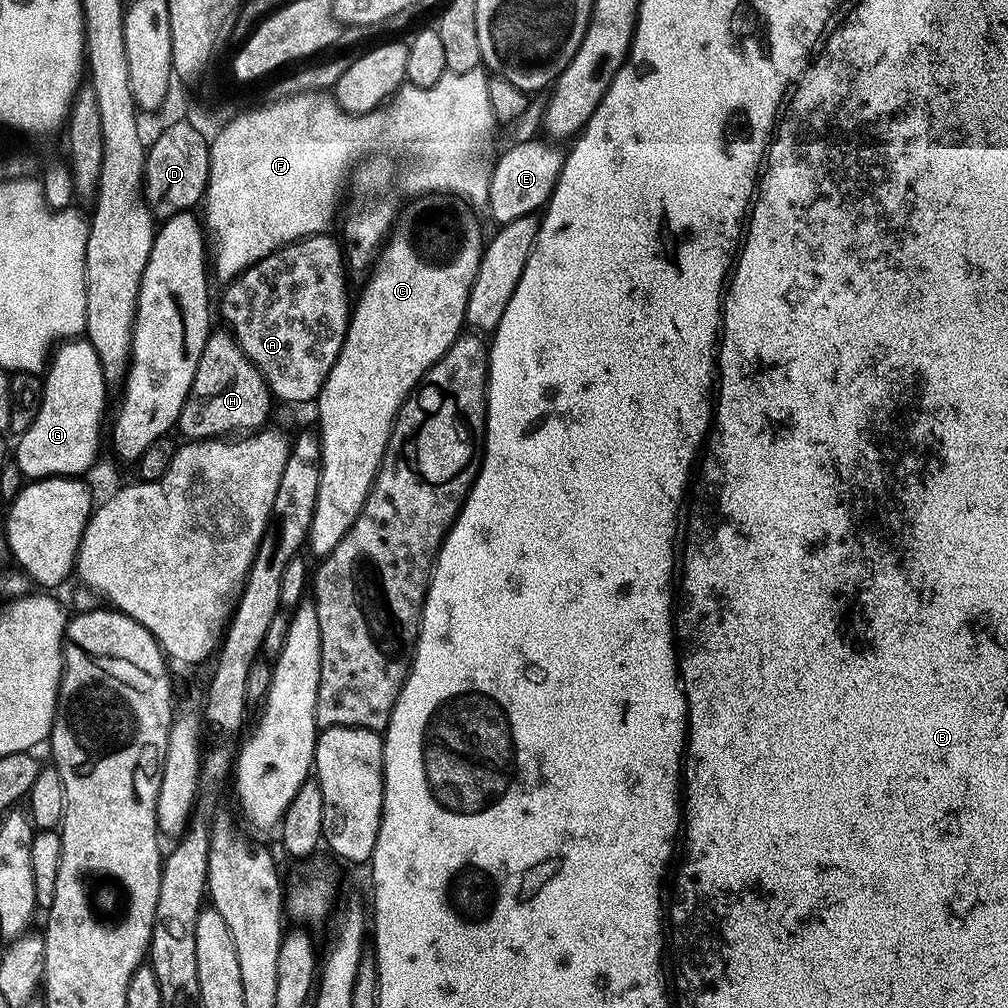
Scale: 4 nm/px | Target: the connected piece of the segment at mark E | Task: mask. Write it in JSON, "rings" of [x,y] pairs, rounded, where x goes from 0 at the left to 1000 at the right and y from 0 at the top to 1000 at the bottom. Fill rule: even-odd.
{"rings":[[[529,137],[519,139],[516,142],[509,142],[496,155],[496,160],[492,163],[492,168],[488,171],[488,176],[484,179],[482,189],[485,192],[485,206],[488,218],[492,218],[493,223],[505,222],[511,216],[516,216],[533,211],[539,207],[544,198],[548,195],[548,190],[552,187],[552,182],[556,176],[556,171],[560,167],[559,150],[555,151],[543,138]]]}

